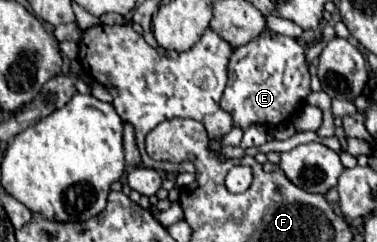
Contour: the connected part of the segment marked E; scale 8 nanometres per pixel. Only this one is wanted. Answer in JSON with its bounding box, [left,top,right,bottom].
[220,32,310,128]

